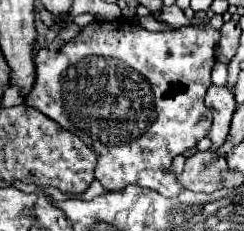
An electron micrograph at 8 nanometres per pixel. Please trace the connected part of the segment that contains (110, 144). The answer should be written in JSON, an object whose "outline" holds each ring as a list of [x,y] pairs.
{"outline":[[[116,20],[116,22],[94,22],[90,26],[86,26],[78,38],[74,38],[72,42],[64,44],[64,48],[60,48],[58,52],[50,52],[50,50],[38,50],[36,52],[36,82],[34,82],[34,88],[32,92],[26,96],[26,104],[32,106],[32,108],[38,108],[42,114],[46,114],[50,120],[58,122],[62,128],[66,128],[68,132],[72,132],[74,136],[78,136],[90,150],[96,152],[96,158],[98,158],[98,164],[96,164],[96,170],[94,170],[94,176],[96,180],[100,180],[100,184],[108,190],[108,192],[120,192],[124,190],[128,184],[138,184],[140,188],[150,188],[150,190],[156,190],[160,192],[162,196],[166,198],[174,198],[180,194],[182,186],[178,184],[176,176],[174,174],[166,174],[166,170],[172,166],[172,160],[174,156],[186,152],[188,148],[194,148],[198,144],[198,140],[202,140],[206,134],[208,134],[208,128],[212,124],[212,114],[210,110],[206,108],[204,104],[204,96],[206,96],[206,90],[208,86],[212,84],[210,82],[210,72],[212,72],[212,66],[216,62],[216,56],[214,56],[214,50],[216,50],[216,44],[220,40],[220,32],[216,28],[212,28],[210,24],[206,26],[200,26],[200,28],[194,28],[194,26],[182,26],[178,30],[162,30],[162,32],[148,32],[144,28],[140,28],[136,22],[130,22],[130,20]]]}

